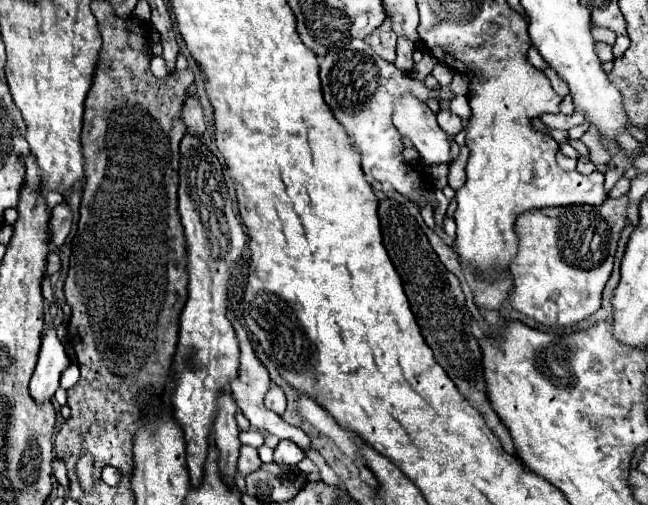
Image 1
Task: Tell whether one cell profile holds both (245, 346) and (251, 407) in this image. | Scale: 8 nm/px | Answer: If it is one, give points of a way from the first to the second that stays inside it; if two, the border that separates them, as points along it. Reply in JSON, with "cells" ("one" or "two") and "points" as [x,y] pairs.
{"cells":"one","points":[[252,393]]}

